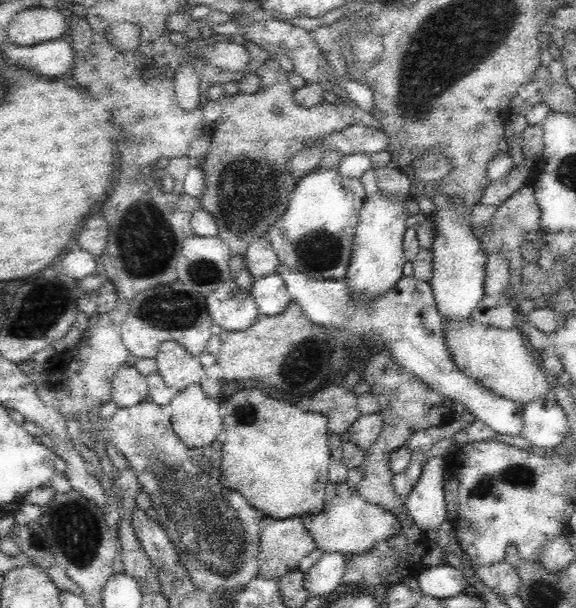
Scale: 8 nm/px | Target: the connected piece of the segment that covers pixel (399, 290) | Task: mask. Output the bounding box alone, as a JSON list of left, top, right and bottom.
[277,263,524,435]

